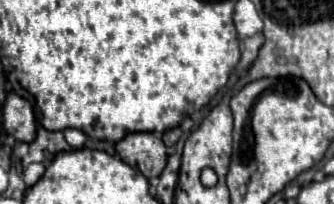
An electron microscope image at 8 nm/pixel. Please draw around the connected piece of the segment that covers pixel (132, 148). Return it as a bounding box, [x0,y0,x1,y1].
[116,132,166,178]

